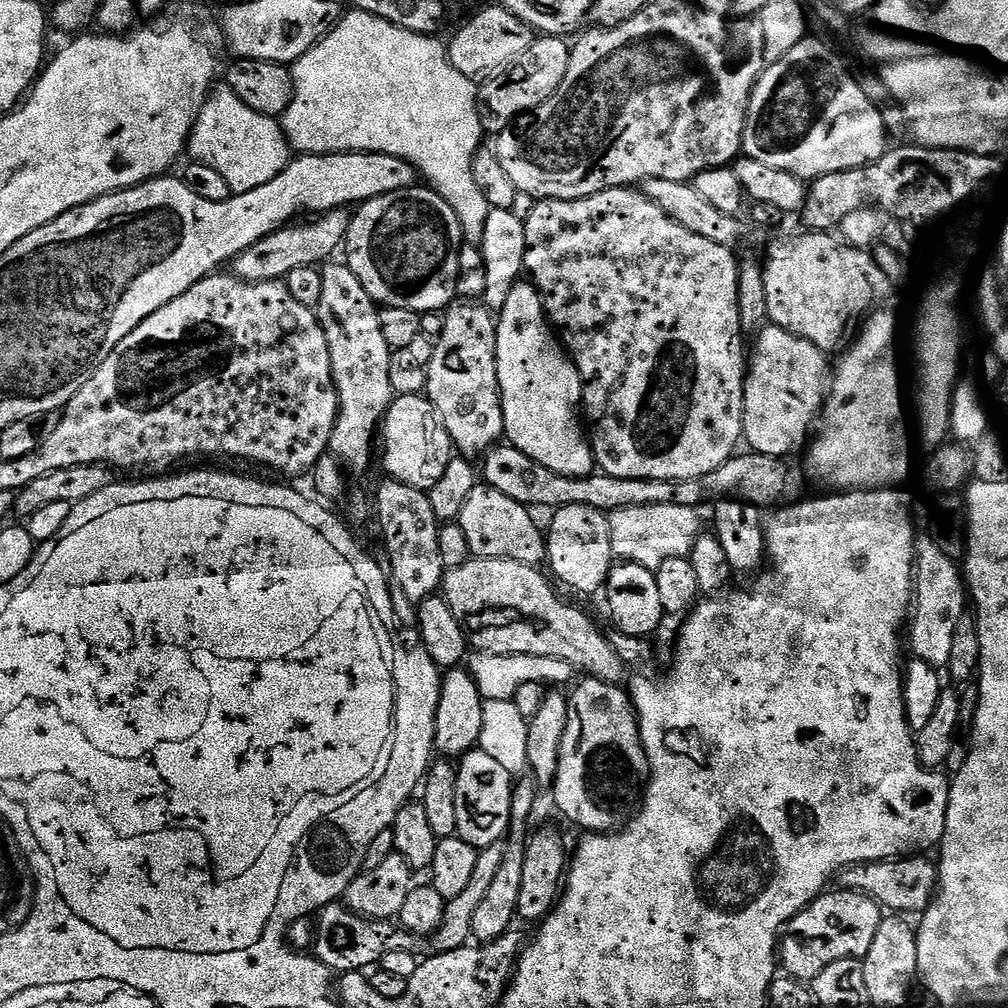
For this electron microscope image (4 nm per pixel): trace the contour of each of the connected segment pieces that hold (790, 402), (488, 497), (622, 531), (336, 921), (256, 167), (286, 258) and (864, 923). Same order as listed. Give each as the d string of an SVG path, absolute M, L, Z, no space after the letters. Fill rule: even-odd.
M768 322L765 325L764 329L761 327L755 333L756 341L748 356L748 373L742 376L744 412L742 408L739 413L742 440L752 447L749 449L755 455L788 458L800 443L805 443L809 435L808 423L815 412L817 415L822 400L822 352L810 342L782 330L774 323Z
M483 482L462 502L458 523L466 540L466 546L473 557L481 560L517 560L523 564L540 566L546 560L546 536L534 521L528 517L525 505L506 498L498 490Z
M661 505L626 507L611 512L608 517L610 544L615 559L634 562L654 570L666 558L687 557L699 535L699 511L696 508Z
M343 903L328 904L320 909L312 929L311 955L333 973L364 972L379 965L384 955L391 951L412 952L418 944L417 937L386 920L370 920L354 914Z
M227 87L220 88L215 89L200 108L189 132L186 150L193 161L217 170L234 194L246 193L276 177L291 160L292 153L273 117L258 114Z
M333 208L332 211L317 215L309 224L292 222L262 237L254 246L246 246L230 261L231 275L239 280L260 282L262 280L283 280L290 270L298 266L320 266L331 261L336 251L348 239L348 228L352 224L353 213L348 208Z
M847 890L825 891L794 915L777 935L777 959L791 979L810 982L830 962L863 958L874 942L878 905L869 896Z

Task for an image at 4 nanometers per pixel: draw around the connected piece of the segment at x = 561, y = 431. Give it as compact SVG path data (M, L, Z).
M530 282L514 283L496 316L496 382L500 387L507 443L554 474L593 475L591 443L580 437L582 420L578 409L582 404L584 381L545 316L544 304Z

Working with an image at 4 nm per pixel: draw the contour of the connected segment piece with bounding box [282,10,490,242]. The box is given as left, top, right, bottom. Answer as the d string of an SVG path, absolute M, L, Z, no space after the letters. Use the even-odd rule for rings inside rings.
M352 10L349 13L349 16L348 13L341 15L336 27L315 44L309 52L302 54L300 60L291 65L290 71L292 73L292 87L294 91L292 101L288 103L288 109L284 111L282 117L284 132L288 135L289 142L297 148L295 150L297 153L309 156L324 156L328 152L377 152L378 154L393 156L394 158L402 158L410 167L415 168L423 179L424 176L428 179L425 180L427 187L437 192L449 204L454 214L455 223L460 223L460 228L464 231L464 240L468 242L481 241L483 227L486 224L486 218L490 209L486 202L486 197L482 195L482 190L478 190L478 185L474 183L474 174L472 173L472 159L481 147L480 136L483 137L485 135L484 127L480 124L478 110L476 109L477 81L473 77L454 70L443 39L441 41L435 40L437 38L435 35L411 32L402 26L392 24L389 20L372 16L369 12Z

